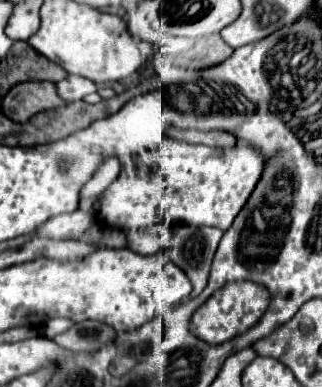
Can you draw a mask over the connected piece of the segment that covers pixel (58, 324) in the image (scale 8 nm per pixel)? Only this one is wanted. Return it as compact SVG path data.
M51 319L51 321L45 325L43 335L45 335L47 339L53 339L55 335L63 333L65 329L69 329L71 325L73 325L73 321L69 321L69 319Z

